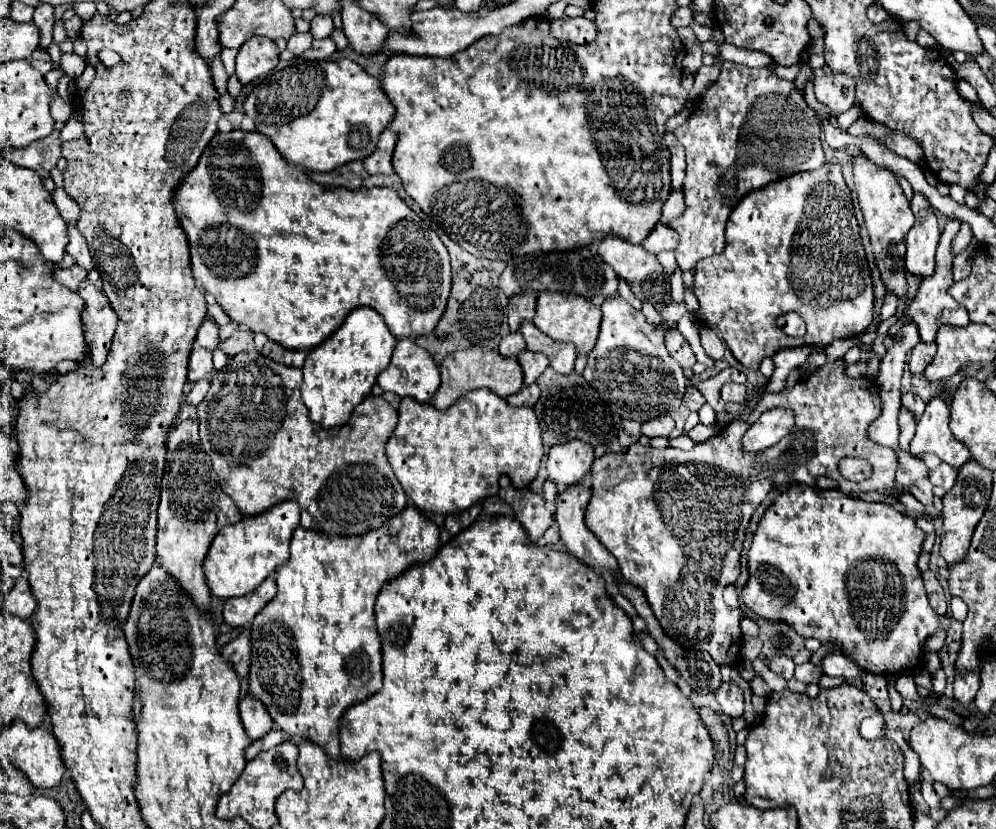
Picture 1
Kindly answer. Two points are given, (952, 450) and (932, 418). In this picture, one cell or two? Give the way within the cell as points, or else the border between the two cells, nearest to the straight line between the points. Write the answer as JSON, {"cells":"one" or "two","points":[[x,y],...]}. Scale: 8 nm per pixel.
{"cells":"one","points":[[935,439]]}

